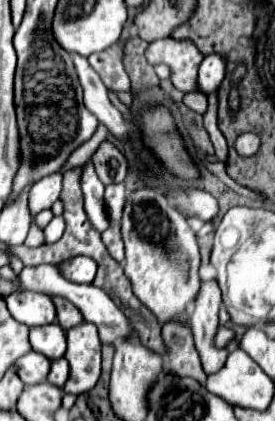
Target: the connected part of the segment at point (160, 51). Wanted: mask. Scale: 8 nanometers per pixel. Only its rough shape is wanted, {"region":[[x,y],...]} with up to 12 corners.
{"region":[[163,38],[147,46],[151,66],[167,64],[173,86],[199,92],[203,56],[187,40]]}

